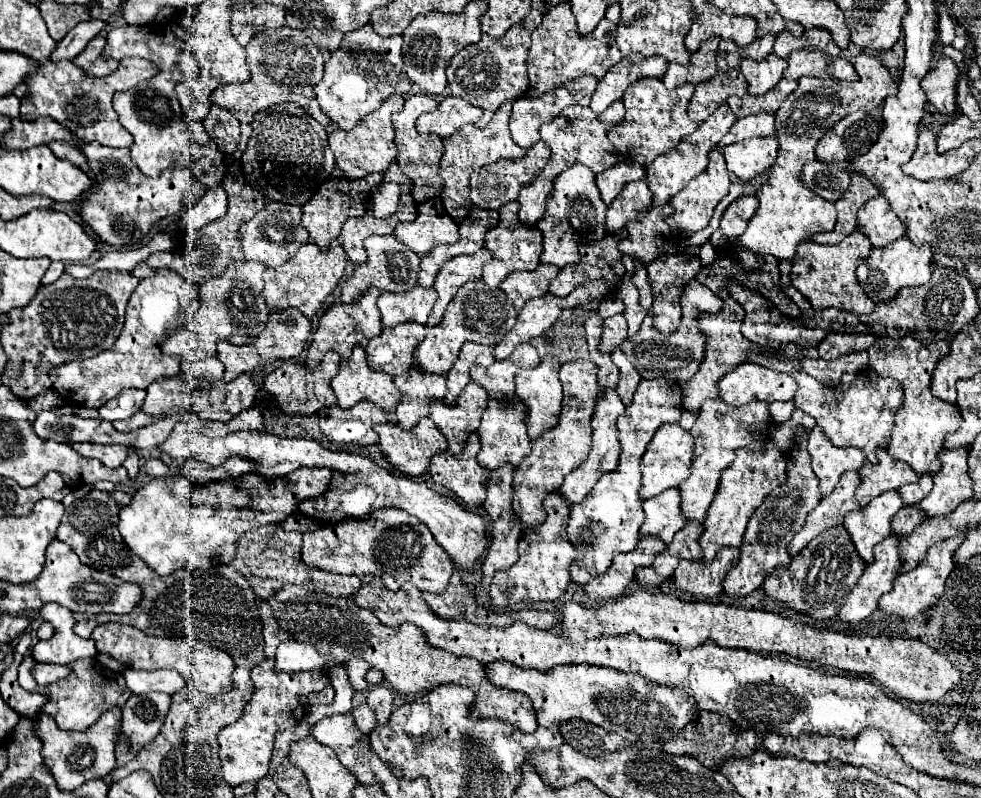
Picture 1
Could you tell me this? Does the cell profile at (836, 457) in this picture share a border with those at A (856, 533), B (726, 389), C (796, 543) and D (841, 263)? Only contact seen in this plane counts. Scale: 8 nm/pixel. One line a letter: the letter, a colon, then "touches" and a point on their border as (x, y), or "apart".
A: apart
B: apart
C: touches (838, 481)
D: apart

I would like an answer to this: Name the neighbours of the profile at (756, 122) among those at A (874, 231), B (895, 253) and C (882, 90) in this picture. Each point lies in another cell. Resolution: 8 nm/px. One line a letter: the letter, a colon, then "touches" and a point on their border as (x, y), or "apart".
A: apart
B: apart
C: touches (774, 123)

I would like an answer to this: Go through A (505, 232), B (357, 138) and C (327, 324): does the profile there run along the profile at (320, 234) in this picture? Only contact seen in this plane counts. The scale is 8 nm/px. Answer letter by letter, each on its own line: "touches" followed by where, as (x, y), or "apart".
A: apart
B: touches (352, 179)
C: apart

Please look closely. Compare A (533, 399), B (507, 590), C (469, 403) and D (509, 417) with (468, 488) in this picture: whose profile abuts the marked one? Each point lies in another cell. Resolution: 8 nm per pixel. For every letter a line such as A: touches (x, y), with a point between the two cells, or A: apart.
A: apart
B: apart
C: touches (463, 446)
D: touches (478, 452)

